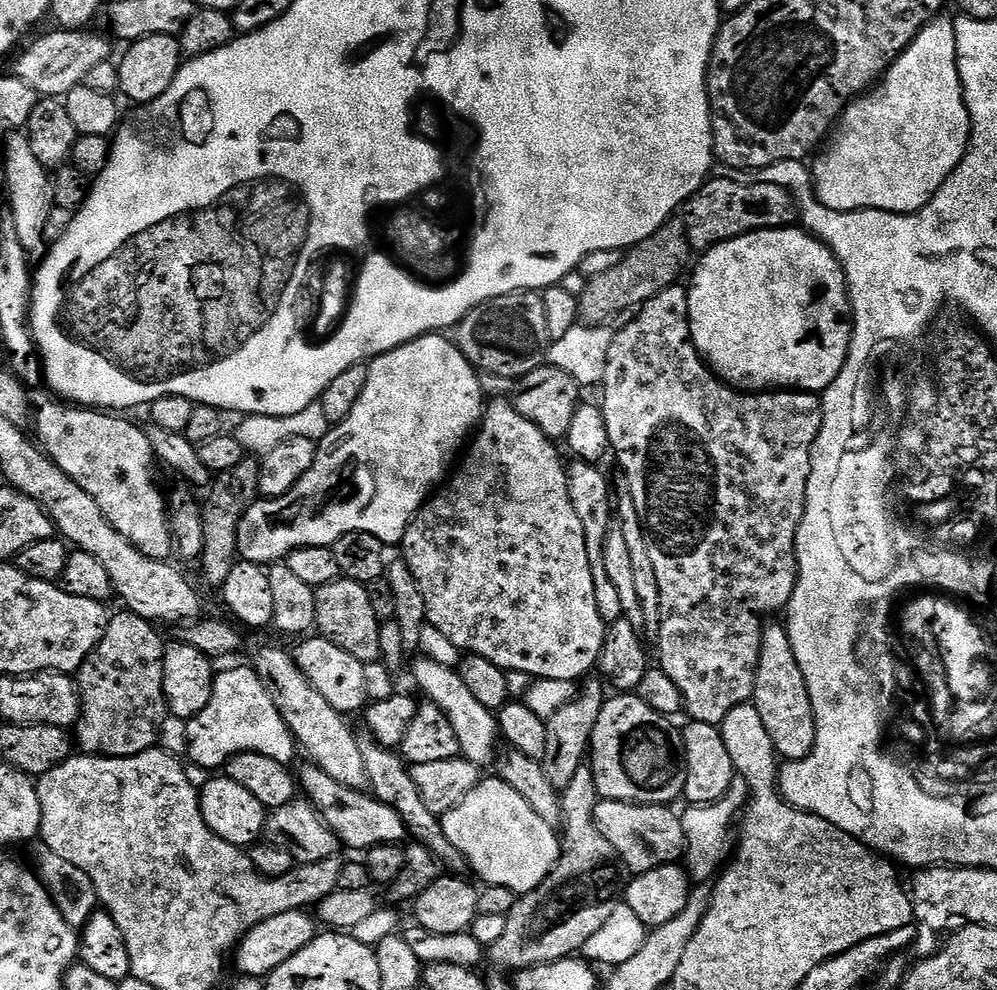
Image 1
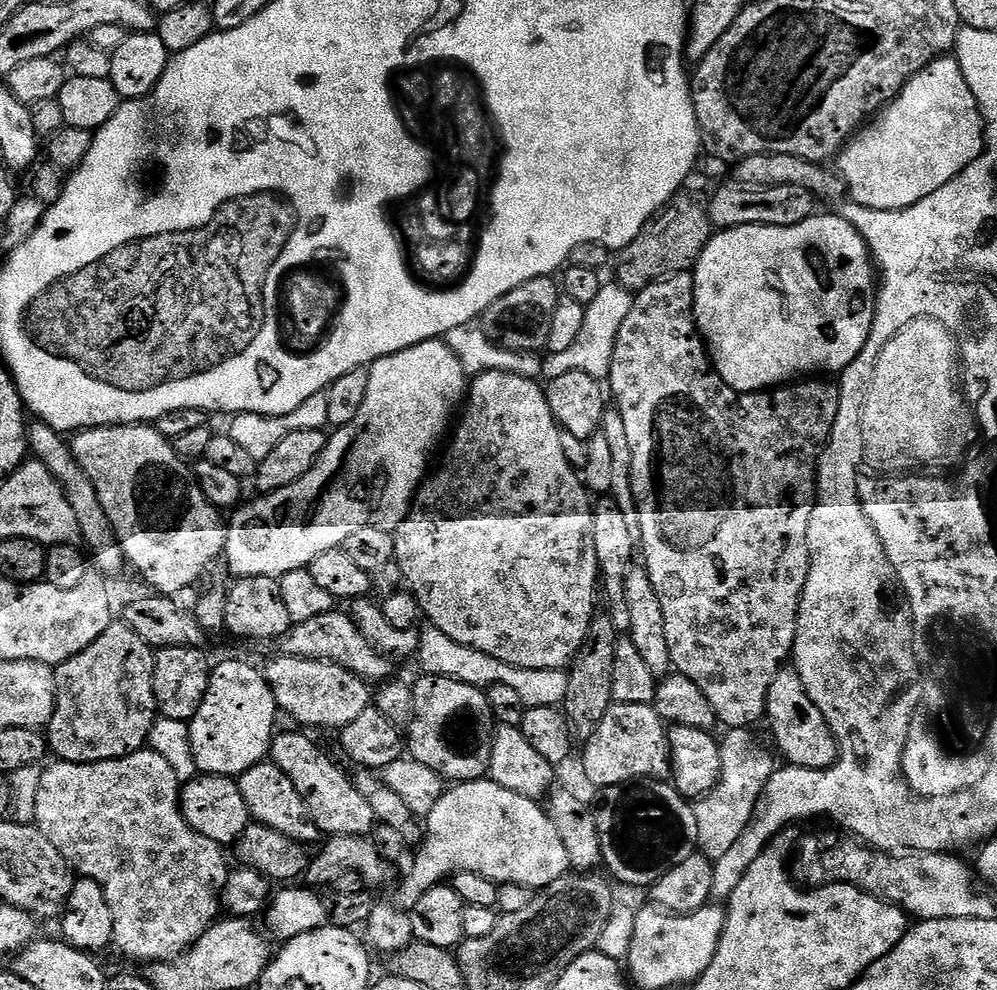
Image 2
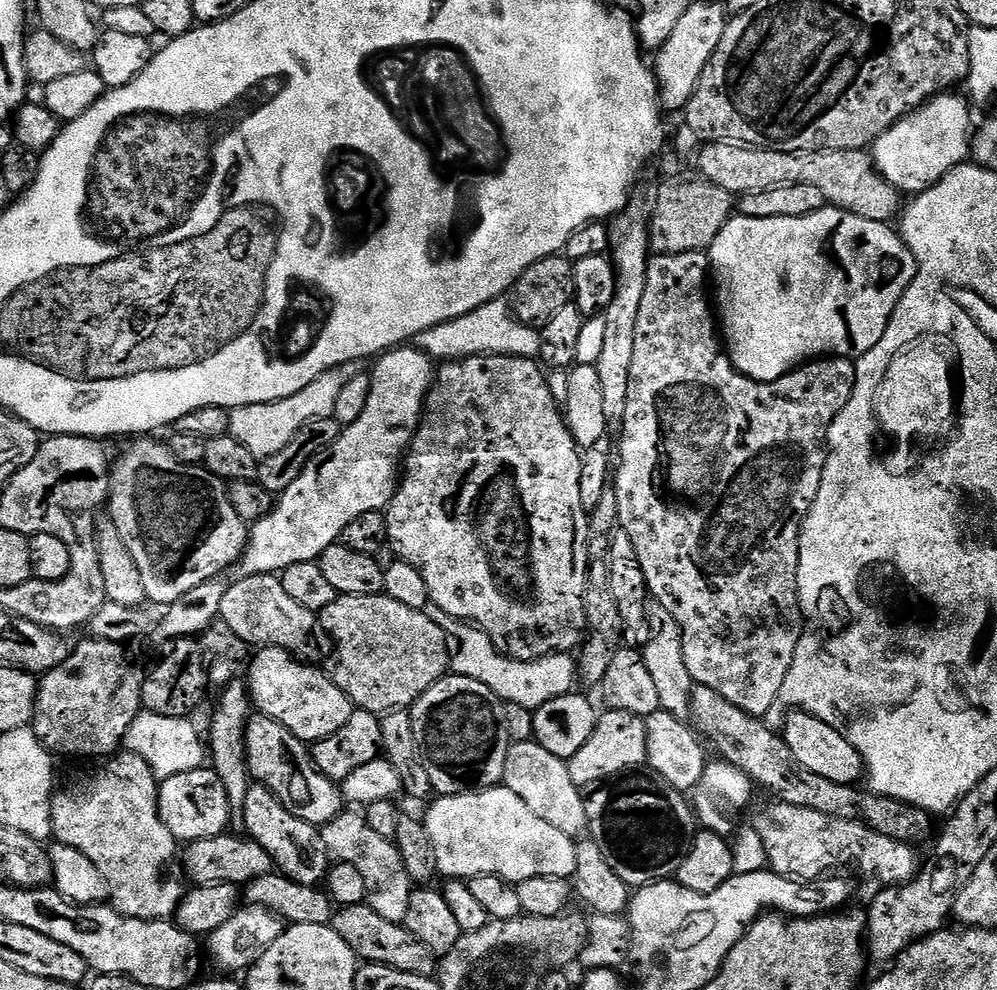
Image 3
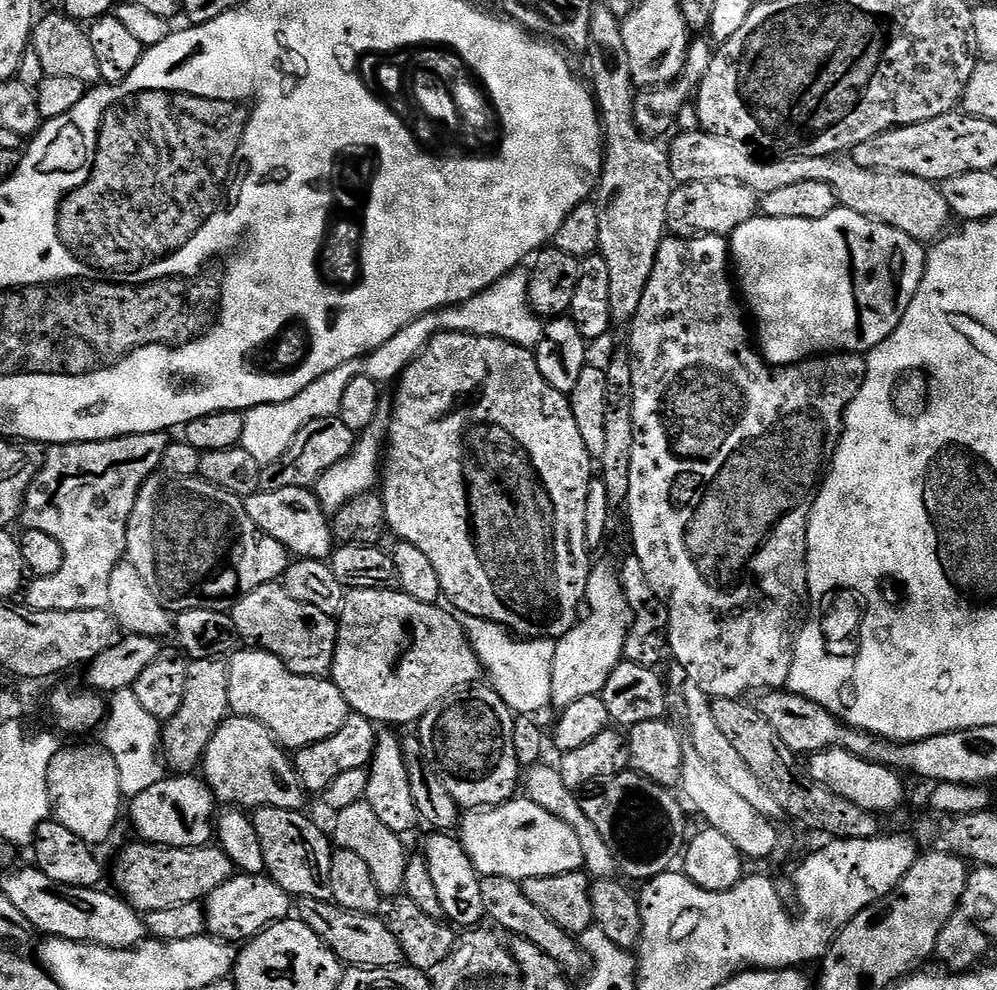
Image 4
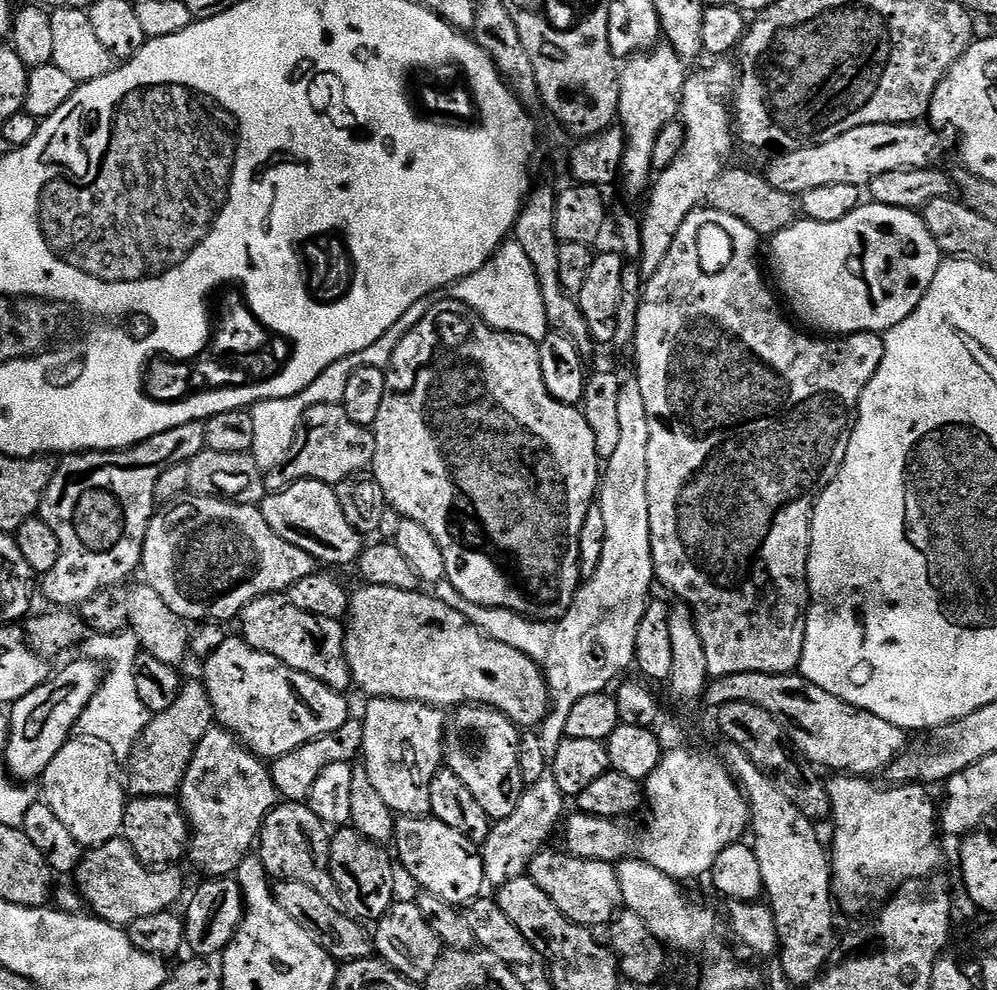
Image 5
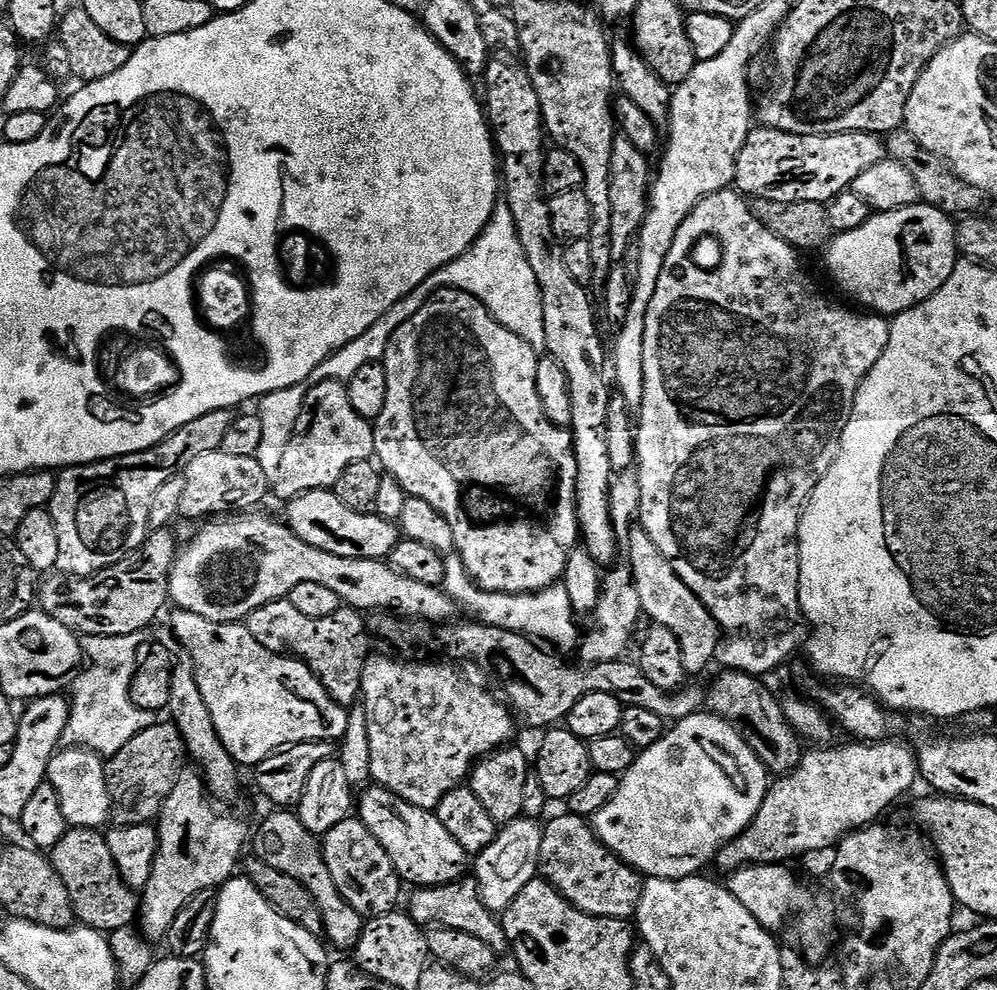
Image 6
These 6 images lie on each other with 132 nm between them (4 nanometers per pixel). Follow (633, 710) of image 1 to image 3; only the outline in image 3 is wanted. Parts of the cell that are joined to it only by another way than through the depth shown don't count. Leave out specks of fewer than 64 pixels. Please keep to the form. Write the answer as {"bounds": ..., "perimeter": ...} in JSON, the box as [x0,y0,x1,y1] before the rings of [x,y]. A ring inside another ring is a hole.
{"bounds":[568,710,648,790],"perimeter":[[[608,710],[597,719],[594,726],[594,734],[574,758],[568,761],[570,770],[570,782],[581,790],[587,790],[593,784],[599,784],[601,780],[608,780],[617,776],[619,772],[630,772],[639,769],[648,759],[648,739],[646,738],[645,717],[635,716],[624,710]]]}

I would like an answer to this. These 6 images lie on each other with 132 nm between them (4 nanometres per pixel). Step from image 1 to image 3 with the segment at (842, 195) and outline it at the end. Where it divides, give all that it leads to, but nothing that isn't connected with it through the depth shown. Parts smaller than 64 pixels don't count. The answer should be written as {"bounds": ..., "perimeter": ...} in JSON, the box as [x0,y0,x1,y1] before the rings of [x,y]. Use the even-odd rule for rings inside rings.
{"bounds":[871,94,974,192],"perimeter":[[[956,94],[935,96],[915,112],[902,117],[871,145],[873,164],[882,174],[882,178],[886,178],[886,182],[890,182],[890,186],[894,186],[897,192],[925,192],[969,159],[970,141],[974,135],[972,112],[968,109],[969,101],[963,95],[952,95]]]}

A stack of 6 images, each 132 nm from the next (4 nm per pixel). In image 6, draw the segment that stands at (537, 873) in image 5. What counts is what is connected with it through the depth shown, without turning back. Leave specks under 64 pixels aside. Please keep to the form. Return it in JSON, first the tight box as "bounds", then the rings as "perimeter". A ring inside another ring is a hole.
{"bounds":[539,815,641,921],"perimeter":[[[563,815],[543,825],[539,875],[578,910],[591,916],[631,921],[640,901],[641,873],[619,860],[596,836],[596,829],[585,817]]]}

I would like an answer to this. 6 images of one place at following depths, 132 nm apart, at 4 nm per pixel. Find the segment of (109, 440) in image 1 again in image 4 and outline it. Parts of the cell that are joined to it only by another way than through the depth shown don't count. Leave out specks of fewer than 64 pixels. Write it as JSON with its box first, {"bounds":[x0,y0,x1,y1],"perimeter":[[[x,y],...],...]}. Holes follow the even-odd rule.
{"bounds":[126,474,290,614],"perimeter":[[[199,474],[173,480],[160,475],[149,476],[136,495],[126,530],[126,560],[142,574],[164,608],[173,614],[207,607],[224,610],[250,590],[275,584],[283,577],[290,563],[288,549],[250,522],[250,514],[246,514],[244,501],[237,493],[219,488]]]}

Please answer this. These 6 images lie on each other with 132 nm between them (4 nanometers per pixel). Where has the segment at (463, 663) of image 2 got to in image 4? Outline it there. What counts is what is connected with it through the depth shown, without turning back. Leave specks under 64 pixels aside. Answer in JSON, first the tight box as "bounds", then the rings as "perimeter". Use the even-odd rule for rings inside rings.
{"bounds":[460,615,555,715],"perimeter":[[[463,615],[460,621],[483,671],[491,678],[490,686],[506,702],[509,709],[519,715],[535,715],[551,705],[550,689],[555,639],[551,637],[517,638],[506,626],[477,616]]]}

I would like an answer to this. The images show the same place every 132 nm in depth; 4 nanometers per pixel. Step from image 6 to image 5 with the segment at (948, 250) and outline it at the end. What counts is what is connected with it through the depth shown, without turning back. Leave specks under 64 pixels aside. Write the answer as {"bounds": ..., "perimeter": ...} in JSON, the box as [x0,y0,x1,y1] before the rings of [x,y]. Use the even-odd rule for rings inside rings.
{"bounds":[770,202,942,338],"perimeter":[[[875,202],[861,203],[860,207],[850,214],[846,214],[846,218],[838,218],[838,222],[814,222],[807,218],[797,219],[796,223],[786,226],[771,237],[770,244],[772,244],[772,272],[776,275],[777,285],[775,284],[775,287],[783,299],[785,296],[796,307],[797,317],[795,316],[795,319],[801,325],[809,324],[809,326],[804,326],[815,330],[817,333],[831,334],[836,338],[849,336],[851,332],[879,332],[883,334],[901,324],[922,302],[926,290],[930,290],[930,282],[934,282],[934,274],[942,262],[942,253],[936,244],[936,239],[930,234],[924,217],[919,211],[910,208],[895,208]]]}

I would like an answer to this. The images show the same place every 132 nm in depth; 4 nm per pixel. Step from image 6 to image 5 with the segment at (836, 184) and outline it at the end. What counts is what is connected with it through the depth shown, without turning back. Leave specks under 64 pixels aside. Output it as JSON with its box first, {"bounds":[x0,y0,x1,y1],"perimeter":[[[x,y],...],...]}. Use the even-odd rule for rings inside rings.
{"bounds":[766,123,944,194],"perimeter":[[[923,123],[915,124],[875,124],[874,126],[858,126],[854,130],[846,130],[846,134],[838,134],[838,138],[830,138],[830,142],[814,144],[810,148],[793,148],[781,151],[768,164],[766,179],[770,186],[783,192],[802,194],[806,190],[814,190],[814,186],[846,186],[871,185],[878,174],[888,174],[890,170],[910,170],[911,168],[936,168],[944,156],[944,140],[931,127],[923,128]]]}

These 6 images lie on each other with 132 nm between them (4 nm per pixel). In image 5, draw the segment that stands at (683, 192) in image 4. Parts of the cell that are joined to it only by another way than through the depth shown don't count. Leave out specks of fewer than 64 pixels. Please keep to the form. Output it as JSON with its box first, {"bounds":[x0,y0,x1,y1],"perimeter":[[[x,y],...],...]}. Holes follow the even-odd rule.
{"bounds":[707,168,798,238],"perimeter":[[[744,168],[724,170],[707,192],[707,203],[748,225],[760,238],[771,238],[798,219],[798,200],[793,193],[770,186],[763,175]]]}

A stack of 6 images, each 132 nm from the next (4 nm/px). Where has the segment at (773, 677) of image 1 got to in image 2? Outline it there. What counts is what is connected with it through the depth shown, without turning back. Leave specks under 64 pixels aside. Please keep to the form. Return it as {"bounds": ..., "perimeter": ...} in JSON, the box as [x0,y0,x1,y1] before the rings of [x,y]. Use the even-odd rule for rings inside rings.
{"bounds":[766,666,840,770],"perimeter":[[[785,666],[770,682],[766,724],[772,727],[772,736],[776,739],[779,755],[785,756],[787,763],[793,768],[809,768],[822,770],[831,768],[840,757],[840,745],[830,730],[822,710],[814,706],[814,702],[806,694],[806,686],[802,686],[802,678],[796,673],[795,667]]]}

